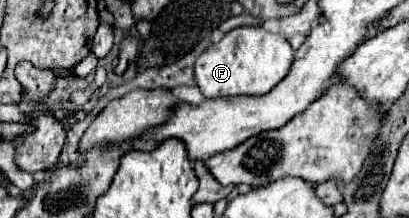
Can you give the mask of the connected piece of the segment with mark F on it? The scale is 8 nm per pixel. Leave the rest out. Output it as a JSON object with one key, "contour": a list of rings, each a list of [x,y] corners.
{"contour":[[[245,26],[227,32],[217,44],[209,46],[195,60],[195,78],[205,98],[265,94],[273,90],[291,70],[295,50],[283,34],[267,32],[261,26]]]}

